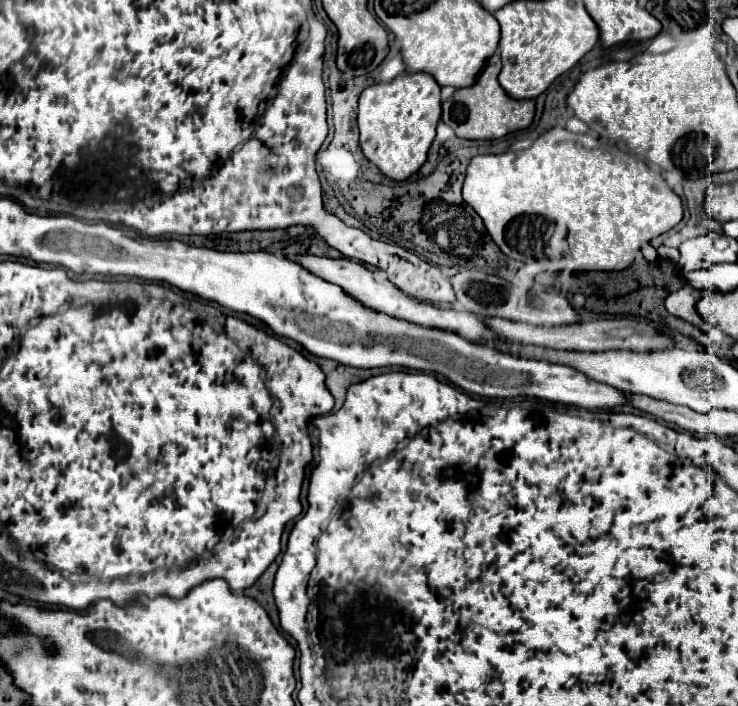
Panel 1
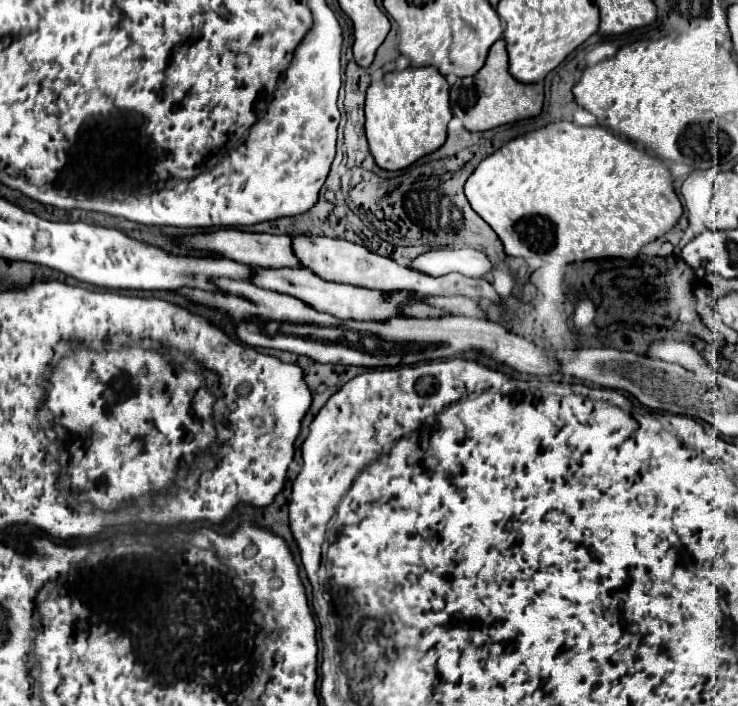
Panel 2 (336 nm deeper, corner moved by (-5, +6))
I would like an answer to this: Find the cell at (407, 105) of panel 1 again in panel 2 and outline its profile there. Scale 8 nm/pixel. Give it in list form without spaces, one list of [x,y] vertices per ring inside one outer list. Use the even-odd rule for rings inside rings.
[[[408,67],[404,71],[386,73],[382,81],[372,83],[366,93],[366,137],[370,143],[370,153],[378,167],[386,171],[398,171],[420,157],[434,153],[446,141],[446,125],[452,119],[450,113],[450,97],[448,97],[448,81],[434,67]]]

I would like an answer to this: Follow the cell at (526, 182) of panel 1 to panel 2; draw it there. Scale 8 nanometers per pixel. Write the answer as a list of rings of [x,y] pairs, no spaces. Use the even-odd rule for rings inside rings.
[[[578,107],[572,121],[556,121],[530,131],[488,155],[464,185],[472,209],[496,231],[506,255],[536,257],[554,251],[554,261],[586,261],[602,257],[632,259],[640,247],[668,233],[682,215],[668,167],[650,157],[638,143],[604,127],[598,117]]]

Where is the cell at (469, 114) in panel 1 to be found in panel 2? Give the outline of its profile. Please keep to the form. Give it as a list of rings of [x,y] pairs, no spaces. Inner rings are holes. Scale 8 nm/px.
[[[498,39],[490,51],[484,67],[474,77],[462,77],[450,91],[452,115],[462,119],[468,131],[488,131],[504,123],[514,123],[526,117],[534,117],[542,111],[544,87],[542,83],[520,83],[508,73],[508,53],[504,39]]]

